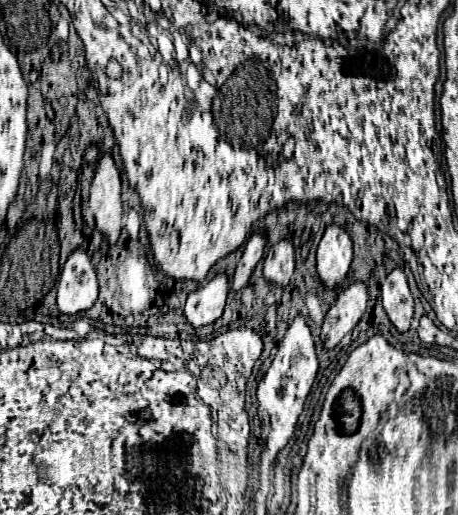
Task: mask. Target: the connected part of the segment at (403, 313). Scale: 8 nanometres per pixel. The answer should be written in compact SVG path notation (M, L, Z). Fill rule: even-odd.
M393 269L387 275L381 287L381 297L383 297L383 309L389 315L391 323L397 327L397 331L405 333L413 319L413 297L405 273L401 269Z

